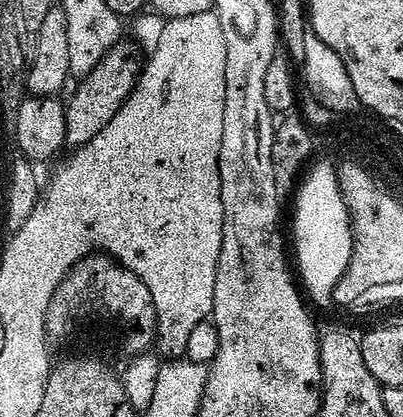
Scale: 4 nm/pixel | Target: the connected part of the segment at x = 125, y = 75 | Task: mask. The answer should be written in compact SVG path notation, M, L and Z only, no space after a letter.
M119 41L101 57L92 69L79 76L76 92L66 99L64 112L66 113L65 144L75 149L82 146L94 133L98 133L118 113L118 109L126 101L126 97L136 88L136 81L140 78L142 59L137 48L131 42Z

